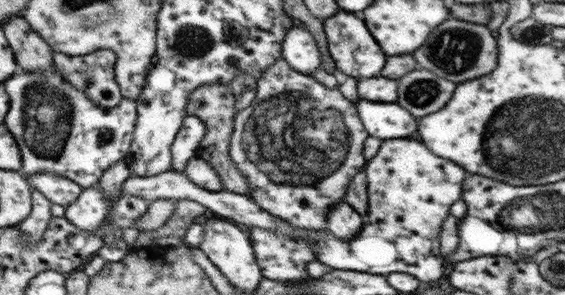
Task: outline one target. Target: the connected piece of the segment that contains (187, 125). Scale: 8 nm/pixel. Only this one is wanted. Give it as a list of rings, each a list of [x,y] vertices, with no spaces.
[[[194,115],[185,116],[179,131],[171,144],[172,171],[183,172],[188,161],[199,151],[199,142],[206,129],[201,119]]]

